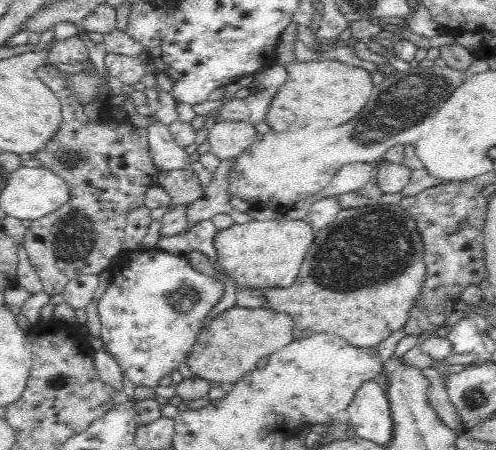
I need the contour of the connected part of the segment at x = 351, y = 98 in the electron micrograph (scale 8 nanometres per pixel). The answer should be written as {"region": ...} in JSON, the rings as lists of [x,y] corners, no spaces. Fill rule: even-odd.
{"region":[[[291,22],[278,41],[275,49],[276,63],[285,66],[288,71],[288,78],[277,93],[273,96],[264,121],[271,128],[268,132],[285,133],[285,131],[305,131],[305,135],[311,137],[311,133],[319,133],[323,129],[333,129],[333,127],[343,127],[343,123],[351,121],[369,101],[374,88],[371,82],[371,72],[361,67],[348,65],[338,60],[323,61],[297,61],[295,57],[294,43],[297,39],[297,23]]]}

